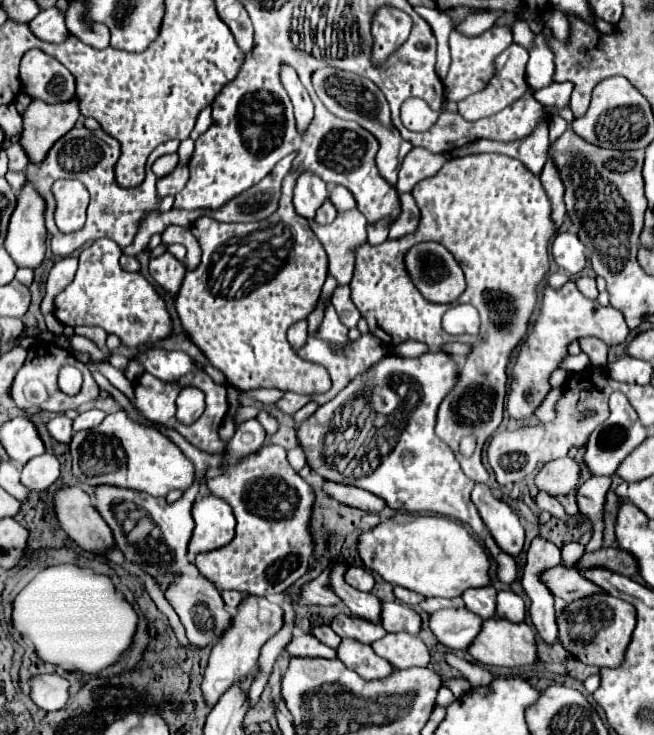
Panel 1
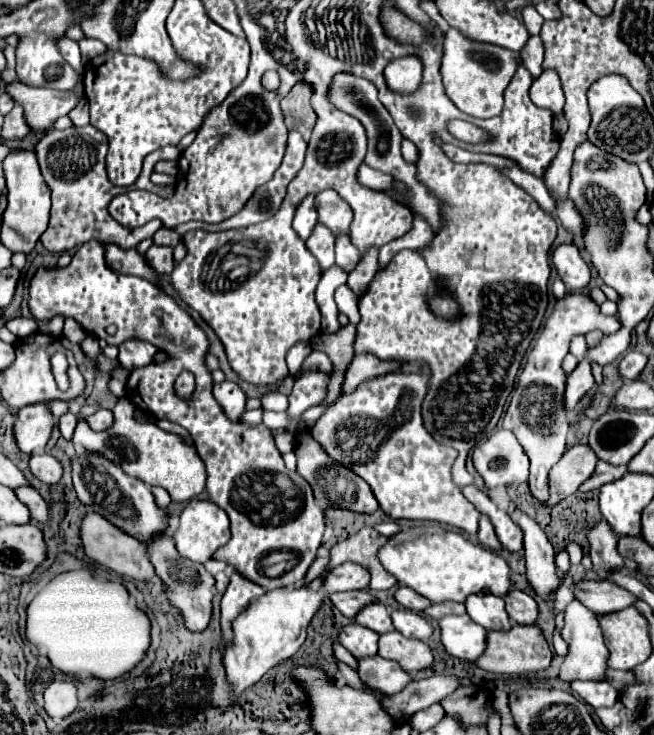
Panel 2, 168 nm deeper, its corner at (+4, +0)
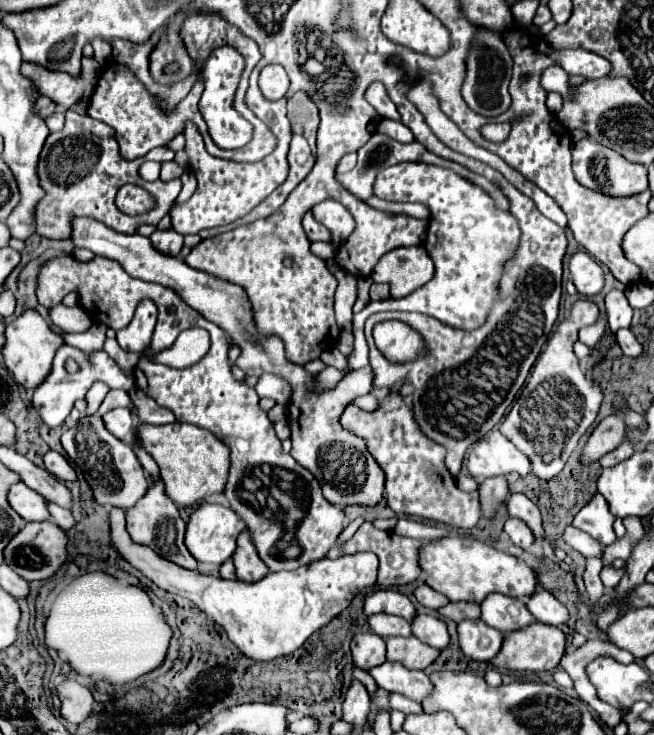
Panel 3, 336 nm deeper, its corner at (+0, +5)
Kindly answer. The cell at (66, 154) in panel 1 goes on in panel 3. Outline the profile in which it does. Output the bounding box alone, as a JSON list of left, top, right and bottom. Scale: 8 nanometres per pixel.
[35,112,181,240]

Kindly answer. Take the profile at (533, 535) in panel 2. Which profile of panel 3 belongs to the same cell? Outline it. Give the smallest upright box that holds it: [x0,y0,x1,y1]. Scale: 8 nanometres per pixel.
[505,494,543,538]

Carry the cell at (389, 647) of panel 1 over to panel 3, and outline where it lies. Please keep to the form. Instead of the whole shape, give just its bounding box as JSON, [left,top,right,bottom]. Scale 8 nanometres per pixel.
[385,636,439,670]

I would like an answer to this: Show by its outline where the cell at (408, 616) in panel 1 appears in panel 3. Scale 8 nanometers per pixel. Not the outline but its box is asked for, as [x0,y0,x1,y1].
[413,614,449,650]

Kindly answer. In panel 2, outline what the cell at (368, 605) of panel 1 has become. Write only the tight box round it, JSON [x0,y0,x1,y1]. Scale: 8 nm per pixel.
[355,603,393,633]

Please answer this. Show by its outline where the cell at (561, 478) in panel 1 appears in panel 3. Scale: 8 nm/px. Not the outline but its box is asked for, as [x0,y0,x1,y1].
[583,414,627,462]

